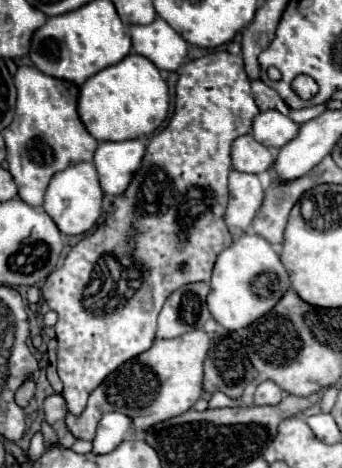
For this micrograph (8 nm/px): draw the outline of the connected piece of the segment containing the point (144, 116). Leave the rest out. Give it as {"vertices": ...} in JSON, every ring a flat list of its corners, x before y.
{"vertices":[[138,53,126,55,120,63,98,71,90,79,86,79,86,83,80,87,78,115,84,123,84,127,88,129,88,133,96,141,128,141,128,139,138,139,138,137,150,135,152,131,156,131,162,125,162,121,166,119,166,113,168,113,166,81,160,77,160,71,154,67,154,63,150,63,146,57,142,57]]}

